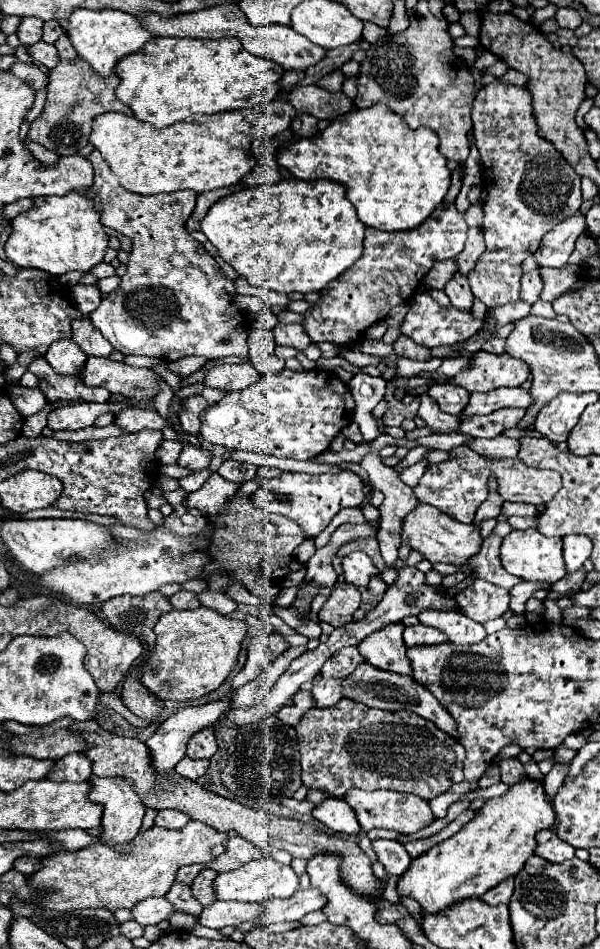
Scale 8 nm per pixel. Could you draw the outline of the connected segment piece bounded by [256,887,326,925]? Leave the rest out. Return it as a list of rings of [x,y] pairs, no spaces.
[[[298,889],[288,899],[268,899],[264,911],[256,917],[260,925],[274,925],[282,921],[298,921],[310,911],[318,911],[326,905],[326,897],[318,889]]]

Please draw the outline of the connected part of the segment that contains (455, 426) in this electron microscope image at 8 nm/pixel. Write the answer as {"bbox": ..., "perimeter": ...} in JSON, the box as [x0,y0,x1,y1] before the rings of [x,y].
{"bbox":[418,393,462,433],"perimeter":[[[422,393],[422,403],[418,409],[418,417],[434,431],[434,433],[458,433],[462,421],[456,415],[444,413],[438,409],[432,397]]]}

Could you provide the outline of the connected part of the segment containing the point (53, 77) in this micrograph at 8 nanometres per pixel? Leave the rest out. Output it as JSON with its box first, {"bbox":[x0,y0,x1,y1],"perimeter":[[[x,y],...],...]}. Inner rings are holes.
{"bbox":[28,59,132,155],"perimeter":[[[76,59],[74,63],[60,61],[52,71],[50,71],[50,83],[48,83],[48,97],[42,115],[30,125],[28,139],[34,143],[44,145],[46,149],[54,151],[56,155],[74,155],[82,151],[88,145],[88,139],[83,138],[84,129],[90,129],[94,117],[108,113],[108,111],[118,111],[124,115],[132,115],[132,109],[124,105],[122,101],[116,99],[114,89],[118,87],[118,77],[98,77],[90,65],[86,65],[82,59]]]}

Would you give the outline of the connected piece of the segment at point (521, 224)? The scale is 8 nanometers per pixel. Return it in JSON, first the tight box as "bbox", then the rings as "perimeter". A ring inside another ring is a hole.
{"bbox":[468,81,582,307],"perimeter":[[[492,81],[490,85],[482,87],[478,93],[478,105],[474,105],[472,121],[474,121],[474,141],[482,155],[484,165],[484,185],[488,189],[488,199],[484,203],[484,237],[486,237],[486,251],[480,257],[476,269],[468,275],[472,293],[480,299],[486,307],[500,307],[520,299],[520,265],[526,257],[530,257],[540,239],[554,229],[564,217],[572,217],[578,213],[582,205],[580,193],[580,177],[576,171],[564,161],[564,157],[538,135],[538,127],[532,115],[532,97],[526,87],[512,87],[500,81]]]}

